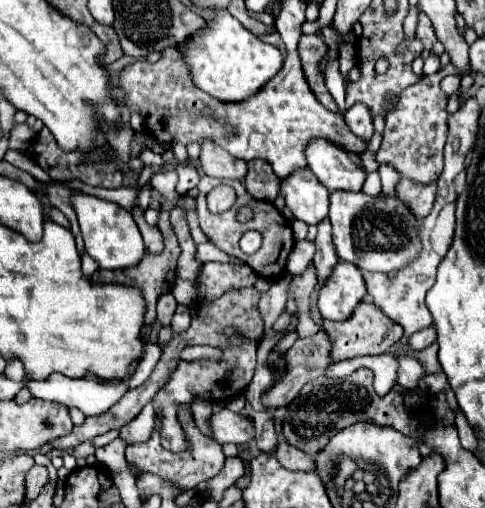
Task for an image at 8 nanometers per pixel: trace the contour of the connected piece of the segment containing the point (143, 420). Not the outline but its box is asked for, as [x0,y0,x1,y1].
[119,402,155,446]

